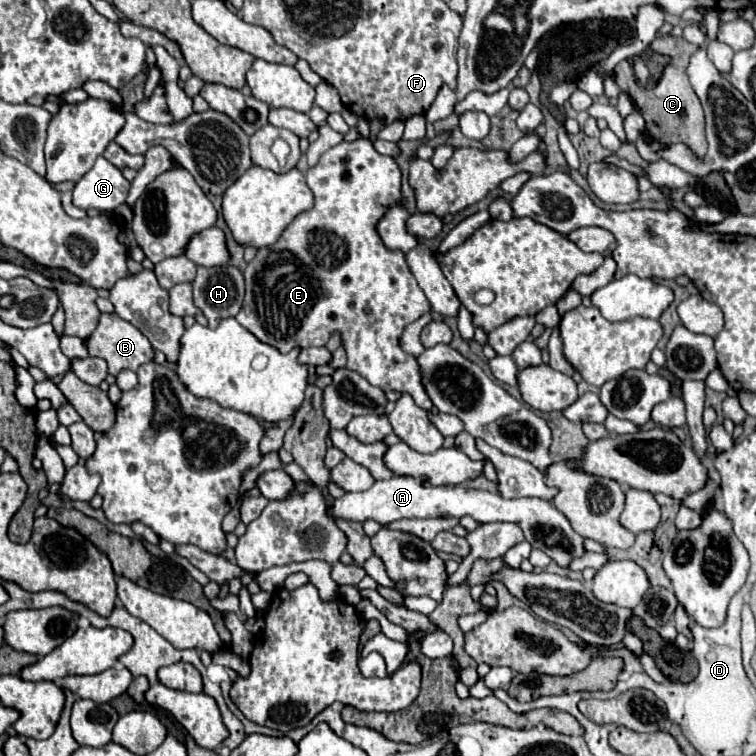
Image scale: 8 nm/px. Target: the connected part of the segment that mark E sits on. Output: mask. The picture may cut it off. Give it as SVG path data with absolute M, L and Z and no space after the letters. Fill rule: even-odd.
M369 139L339 143L325 151L315 167L309 167L307 185L315 195L315 205L309 211L299 213L283 231L281 239L271 247L261 247L247 265L245 301L237 313L237 321L259 341L277 347L281 353L287 353L297 345L323 347L329 335L339 331L347 351L347 369L357 371L383 391L409 393L419 407L431 409L433 403L421 385L417 359L399 347L403 329L423 313L429 313L431 305L411 275L405 253L389 251L377 235L377 223L401 197L401 171L397 163L393 157L377 153Z

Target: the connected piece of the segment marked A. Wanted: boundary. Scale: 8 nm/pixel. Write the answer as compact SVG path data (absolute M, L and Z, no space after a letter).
M395 475L385 481L375 481L375 485L361 493L345 493L335 505L329 509L333 517L341 517L347 521L367 521L373 519L381 525L399 519L413 519L413 517L463 517L471 515L477 523L517 523L525 539L533 545L533 549L541 549L547 553L557 565L569 567L571 559L583 555L583 539L577 535L569 523L569 519L553 507L553 503L543 499L505 499L499 493L479 491L469 485L427 485L425 477L407 477Z

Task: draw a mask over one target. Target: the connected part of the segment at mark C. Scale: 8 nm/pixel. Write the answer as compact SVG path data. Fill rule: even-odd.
M685 39L679 41L679 57L671 59L671 63L665 67L661 81L657 83L657 87L653 89L645 89L637 83L633 67L629 61L619 61L615 65L613 71L613 79L617 81L617 85L621 87L621 91L625 91L627 95L631 95L637 103L637 107L641 109L641 115L645 121L653 123L651 127L645 127L647 135L651 139L657 139L657 133L663 133L665 137L677 137L677 139L657 139L663 147L669 147L673 143L685 143L699 159L705 157L707 153L707 141L705 141L705 119L703 119L703 109L699 99L695 97L695 91L687 79L687 65L689 65L689 57L697 47L693 47L691 43L687 43Z

